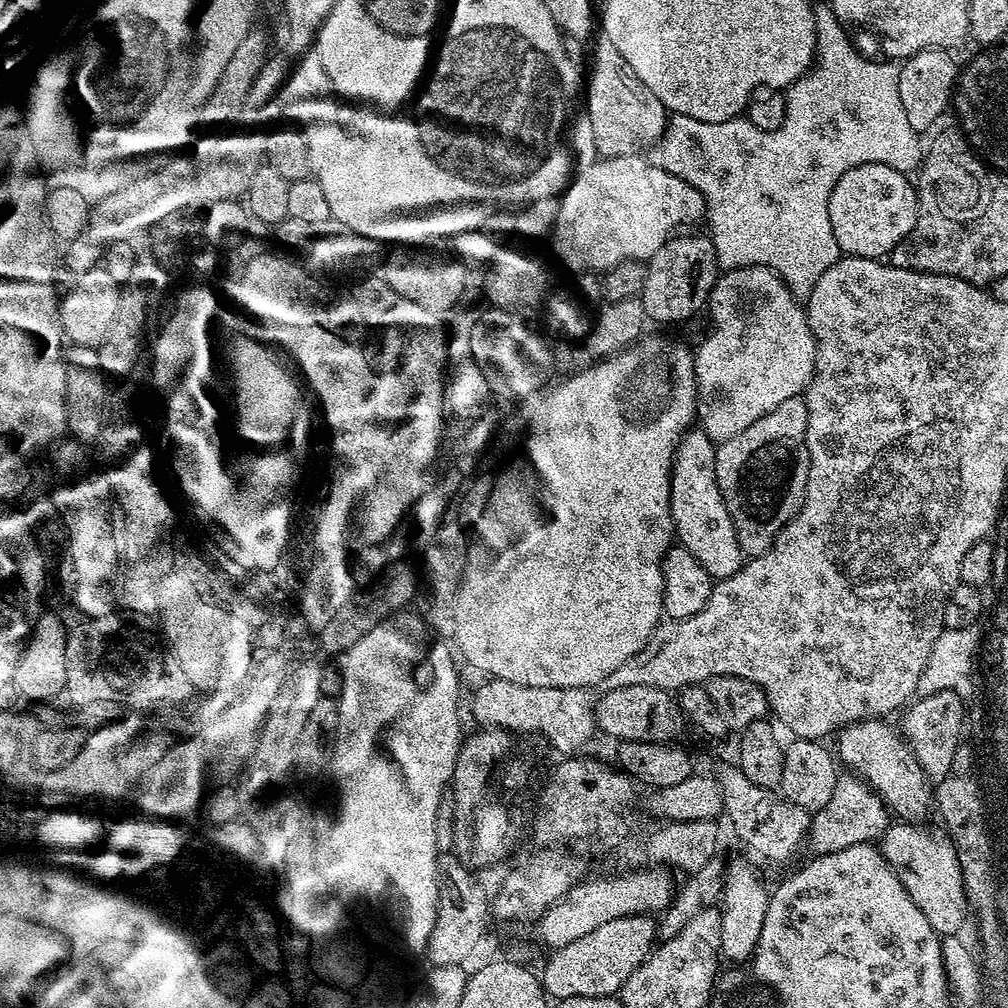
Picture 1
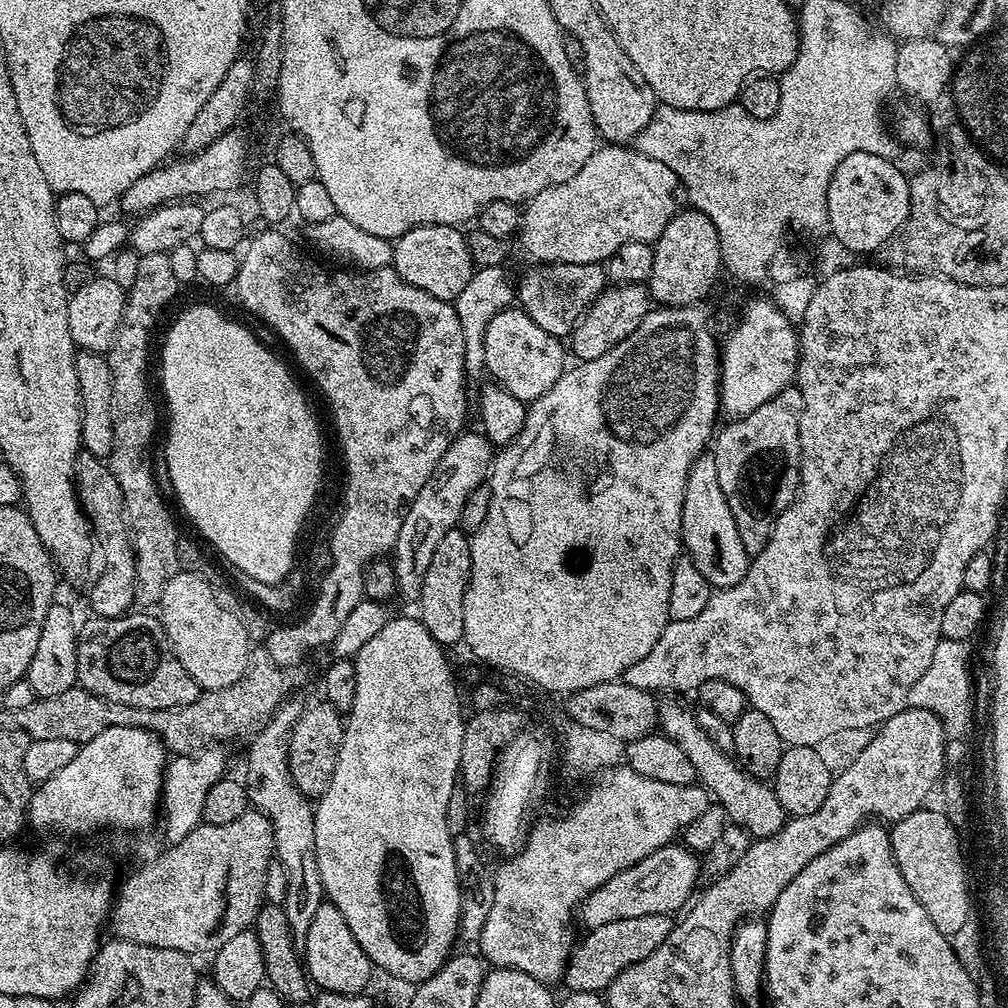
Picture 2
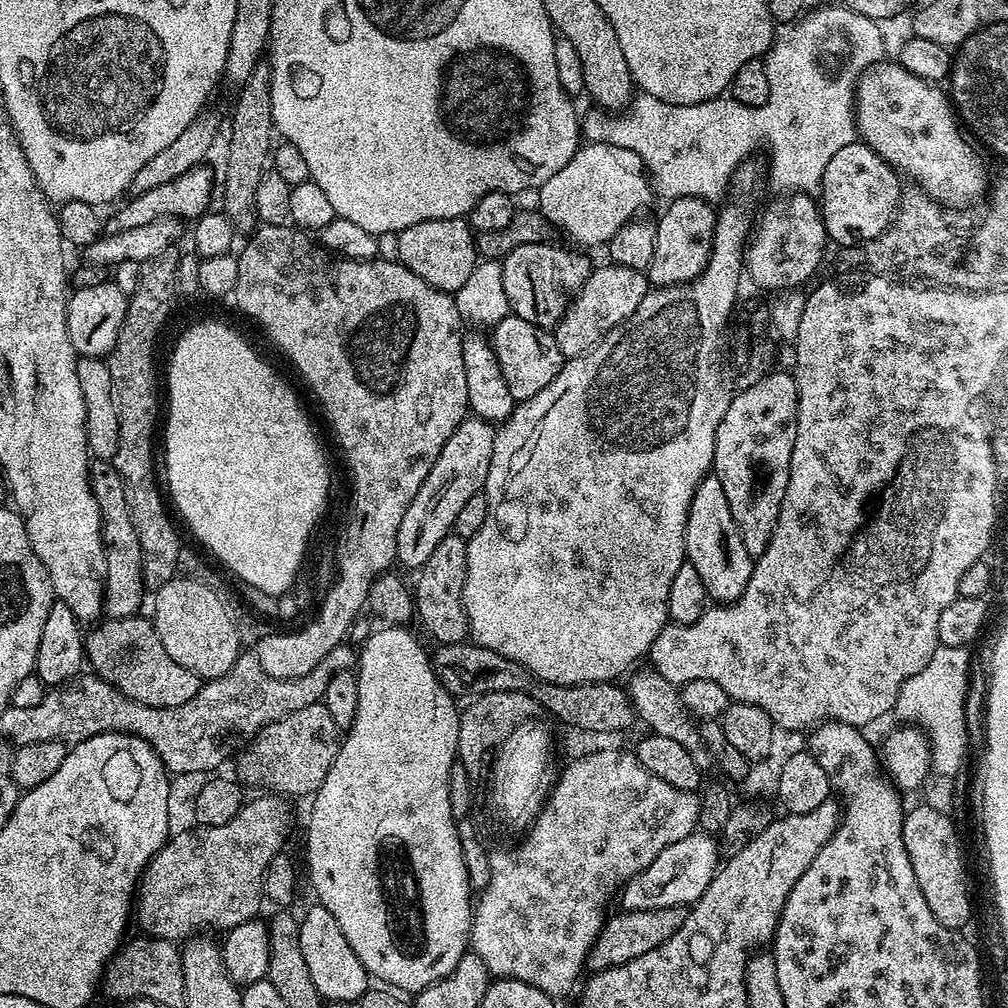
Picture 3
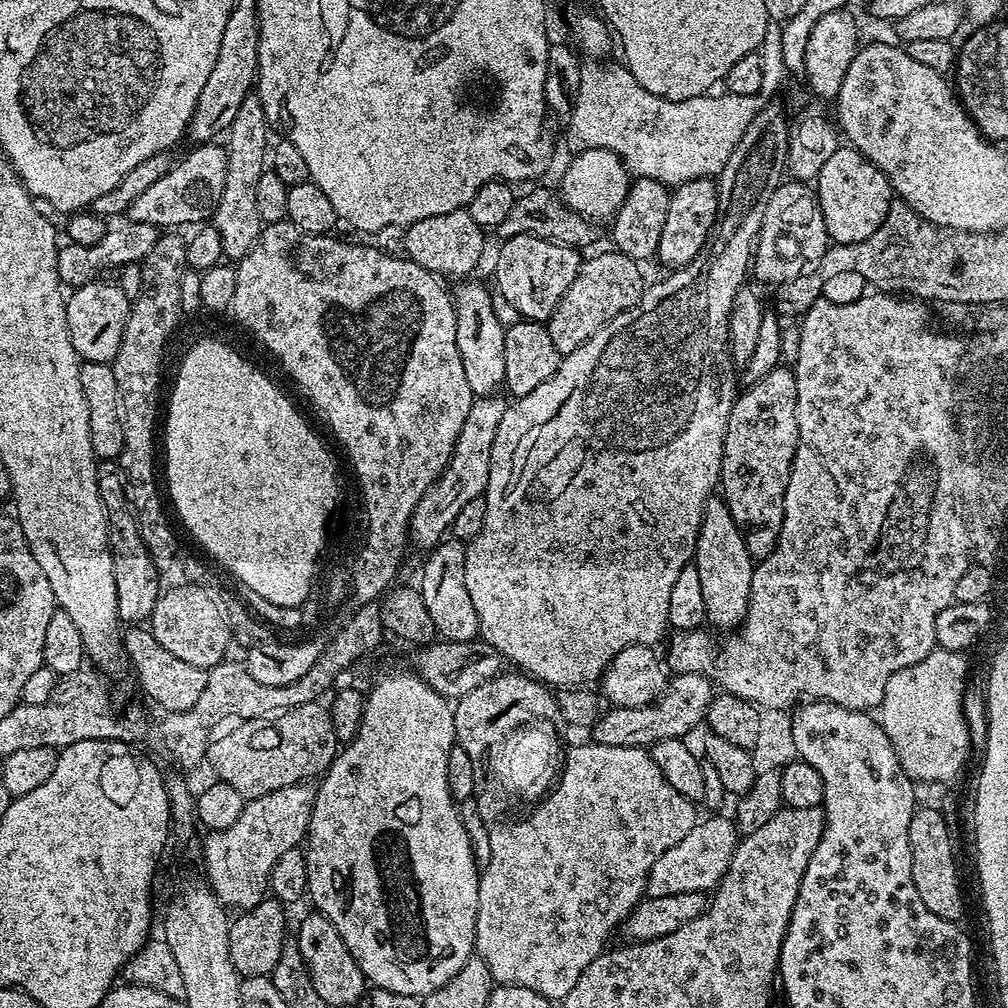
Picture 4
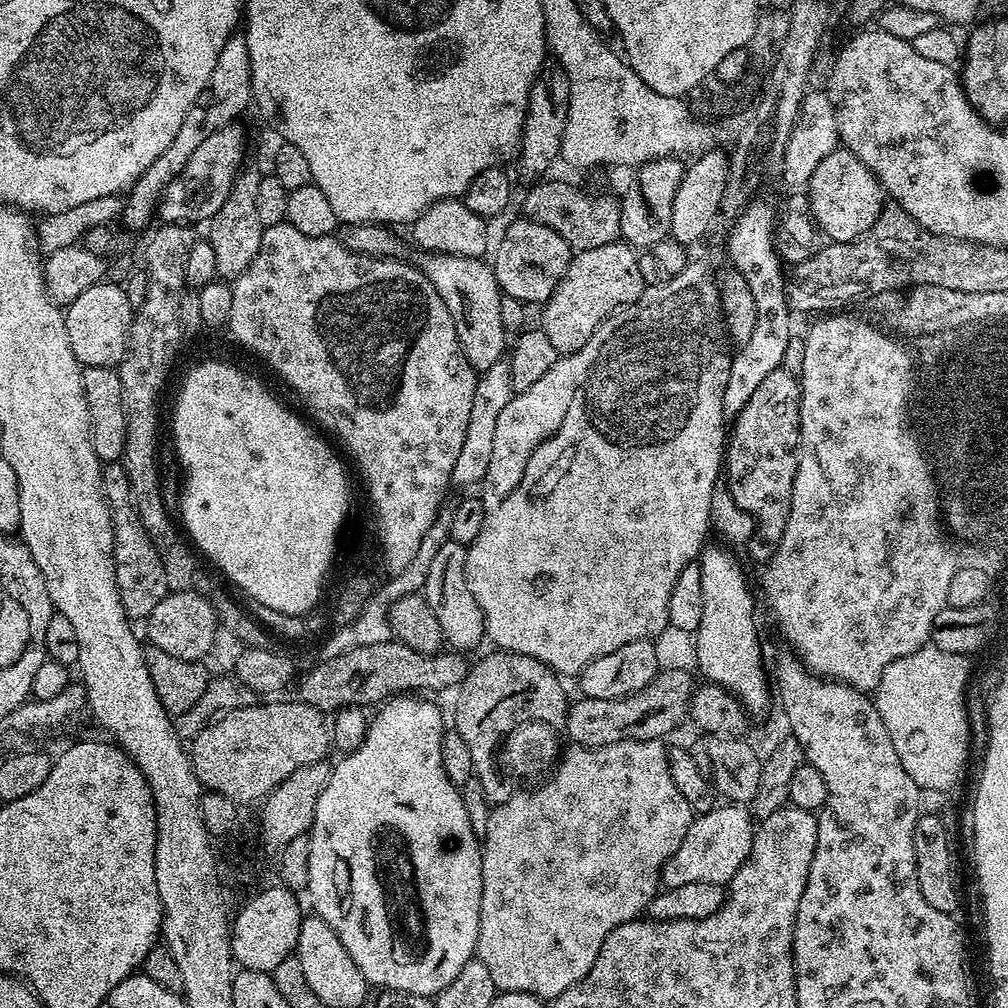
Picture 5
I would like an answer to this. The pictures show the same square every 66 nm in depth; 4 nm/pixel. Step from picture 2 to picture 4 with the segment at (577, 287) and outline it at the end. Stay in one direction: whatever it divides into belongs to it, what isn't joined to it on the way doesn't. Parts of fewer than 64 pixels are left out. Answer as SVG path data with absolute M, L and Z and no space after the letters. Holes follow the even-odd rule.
M518 234L514 238L503 241L499 245L500 253L496 256L496 288L495 291L525 320L539 320L546 322L554 314L558 302L562 302L562 294L570 290L570 282L578 274L582 263L579 251L565 244L559 244L557 240L547 240L534 234Z

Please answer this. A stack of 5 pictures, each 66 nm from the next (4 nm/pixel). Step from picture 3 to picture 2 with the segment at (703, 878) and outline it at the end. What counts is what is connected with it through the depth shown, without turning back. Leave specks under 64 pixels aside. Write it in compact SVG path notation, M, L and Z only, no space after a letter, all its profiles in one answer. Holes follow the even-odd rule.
M676 842L667 844L654 854L642 858L642 862L614 874L610 882L598 886L598 890L591 892L580 905L578 920L585 924L585 929L591 930L606 926L606 922L618 922L618 918L642 918L642 914L676 914L676 911L679 913L693 899L697 891L696 879L699 881L701 876L702 864L697 853Z

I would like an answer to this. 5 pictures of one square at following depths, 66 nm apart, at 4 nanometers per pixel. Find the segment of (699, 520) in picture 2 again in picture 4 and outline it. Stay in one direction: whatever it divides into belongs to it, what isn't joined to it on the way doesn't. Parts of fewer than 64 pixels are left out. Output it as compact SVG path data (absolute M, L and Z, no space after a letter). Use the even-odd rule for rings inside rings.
M709 499L700 523L700 533L696 539L694 563L698 578L702 581L702 598L706 598L707 623L713 629L735 630L744 621L748 612L748 595L752 581L754 561L744 541L744 532L730 514L723 499Z

